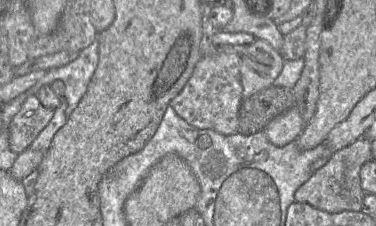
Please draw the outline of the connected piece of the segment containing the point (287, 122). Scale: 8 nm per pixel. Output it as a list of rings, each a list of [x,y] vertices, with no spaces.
[[[292,107],[274,118],[265,128],[268,140],[277,147],[283,147],[296,140],[305,127],[298,108]]]

